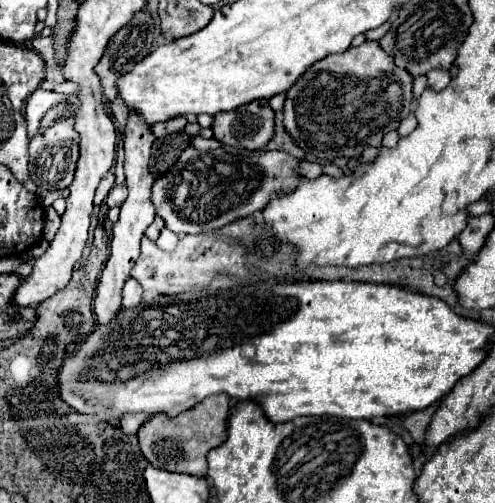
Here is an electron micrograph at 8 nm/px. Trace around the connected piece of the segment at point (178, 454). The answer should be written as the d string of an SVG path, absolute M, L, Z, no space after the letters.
M216 394L204 398L196 406L174 418L168 418L168 414L154 414L138 430L140 450L154 468L192 476L206 476L208 450L220 446L226 440L228 412L230 412L230 398L226 394Z

